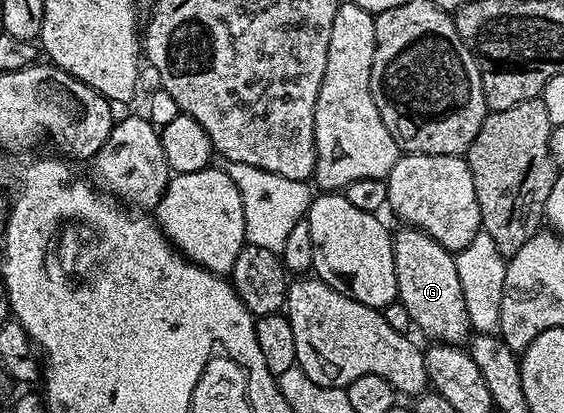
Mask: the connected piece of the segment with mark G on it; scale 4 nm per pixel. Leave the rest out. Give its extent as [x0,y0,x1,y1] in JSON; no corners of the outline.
[393,226,472,346]

